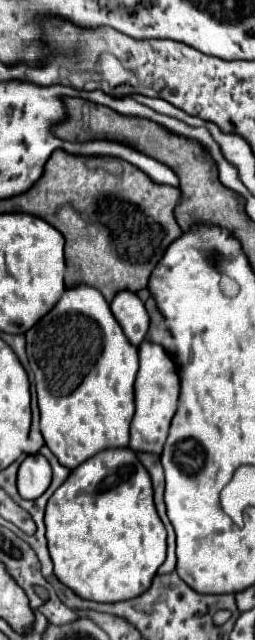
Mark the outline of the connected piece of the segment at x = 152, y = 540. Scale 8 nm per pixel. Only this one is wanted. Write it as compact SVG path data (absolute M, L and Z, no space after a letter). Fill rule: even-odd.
M129 448L103 450L75 468L67 482L49 498L45 526L57 580L83 600L123 602L137 598L149 590L153 576L165 562L167 532L153 504L151 478L147 478L147 470L143 470L143 464Z

